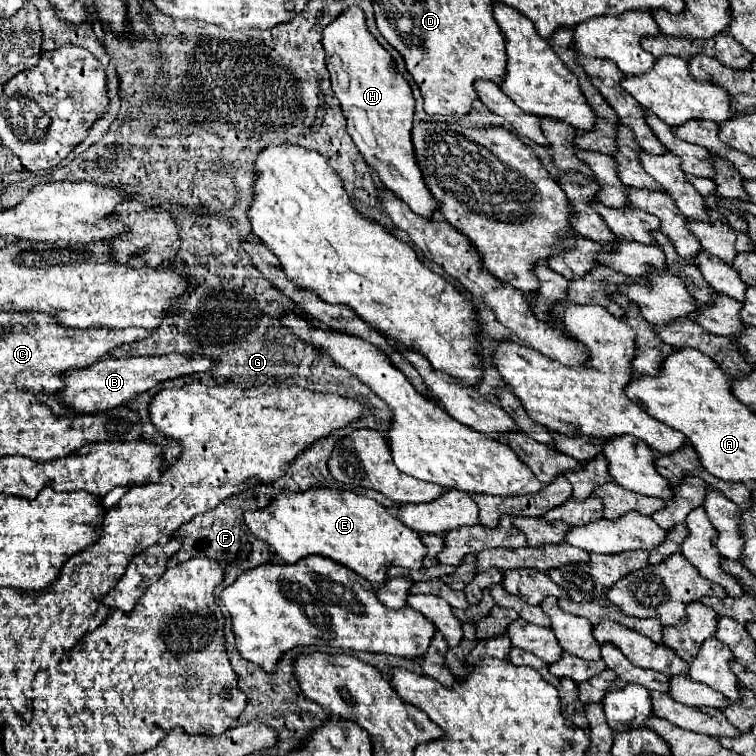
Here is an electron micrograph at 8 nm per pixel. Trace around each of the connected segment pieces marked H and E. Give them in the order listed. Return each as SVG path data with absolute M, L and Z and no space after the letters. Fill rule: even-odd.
M348 6L336 20L332 20L324 28L322 46L326 52L332 90L348 122L348 134L358 146L360 154L378 172L382 184L398 198L402 198L412 212L430 218L436 210L436 200L424 184L410 140L414 96L410 84L398 72L394 58L372 36L366 26L364 12L358 6ZM332 58L340 60L340 68L334 68Z
M312 488L304 492L278 490L266 508L244 512L244 522L258 540L264 540L270 546L270 550L282 556L282 560L288 564L298 562L300 558L310 554L320 554L354 570L356 574L364 576L372 584L382 584L386 580L386 570L390 566L420 570L422 558L426 556L426 548L414 530L404 526L376 500L350 490L334 490L334 488Z

